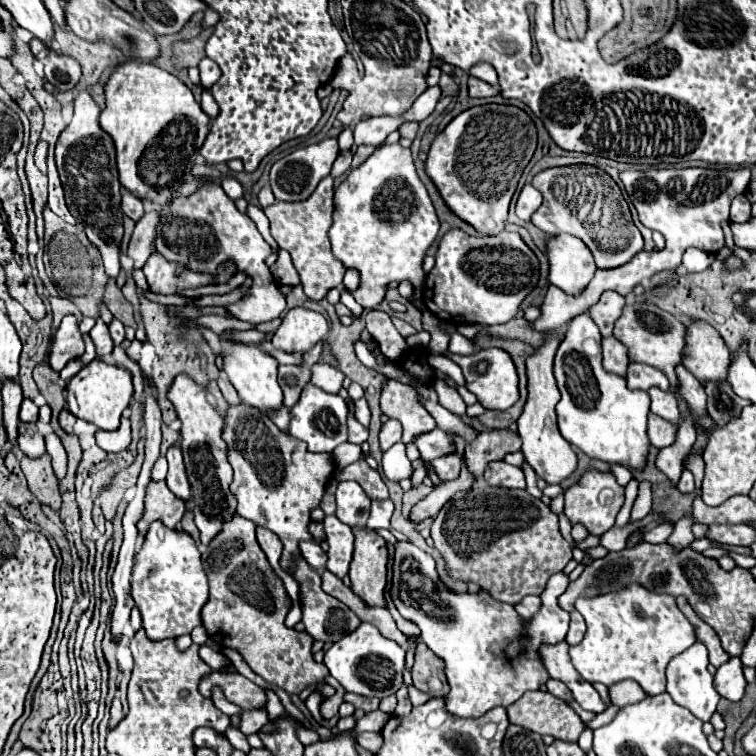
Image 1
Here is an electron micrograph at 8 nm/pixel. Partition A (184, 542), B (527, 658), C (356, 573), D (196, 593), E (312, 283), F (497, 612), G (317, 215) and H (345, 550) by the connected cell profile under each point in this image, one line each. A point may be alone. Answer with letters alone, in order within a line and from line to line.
A D
B F
C
E G
H

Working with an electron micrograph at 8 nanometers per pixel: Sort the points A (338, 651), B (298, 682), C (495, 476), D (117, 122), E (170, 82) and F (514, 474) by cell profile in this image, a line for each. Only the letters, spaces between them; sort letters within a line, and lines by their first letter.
A
B
C F
D E

